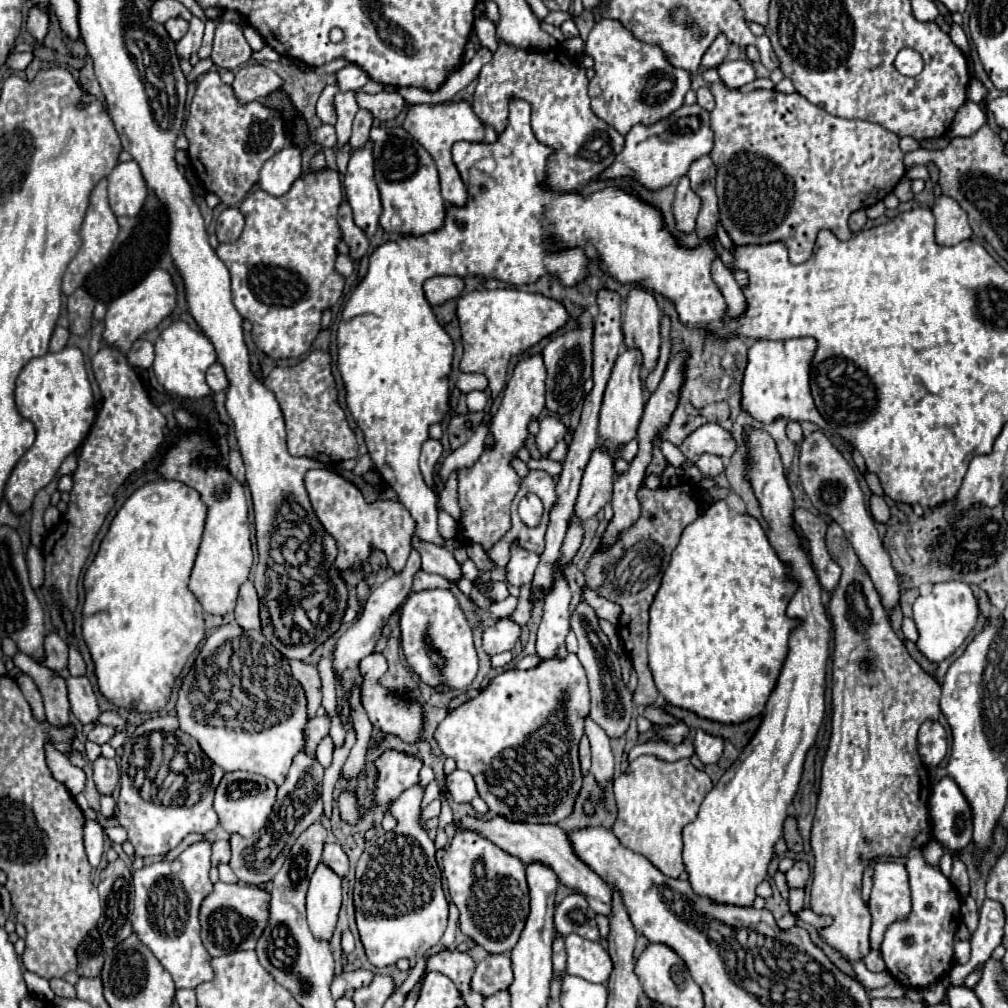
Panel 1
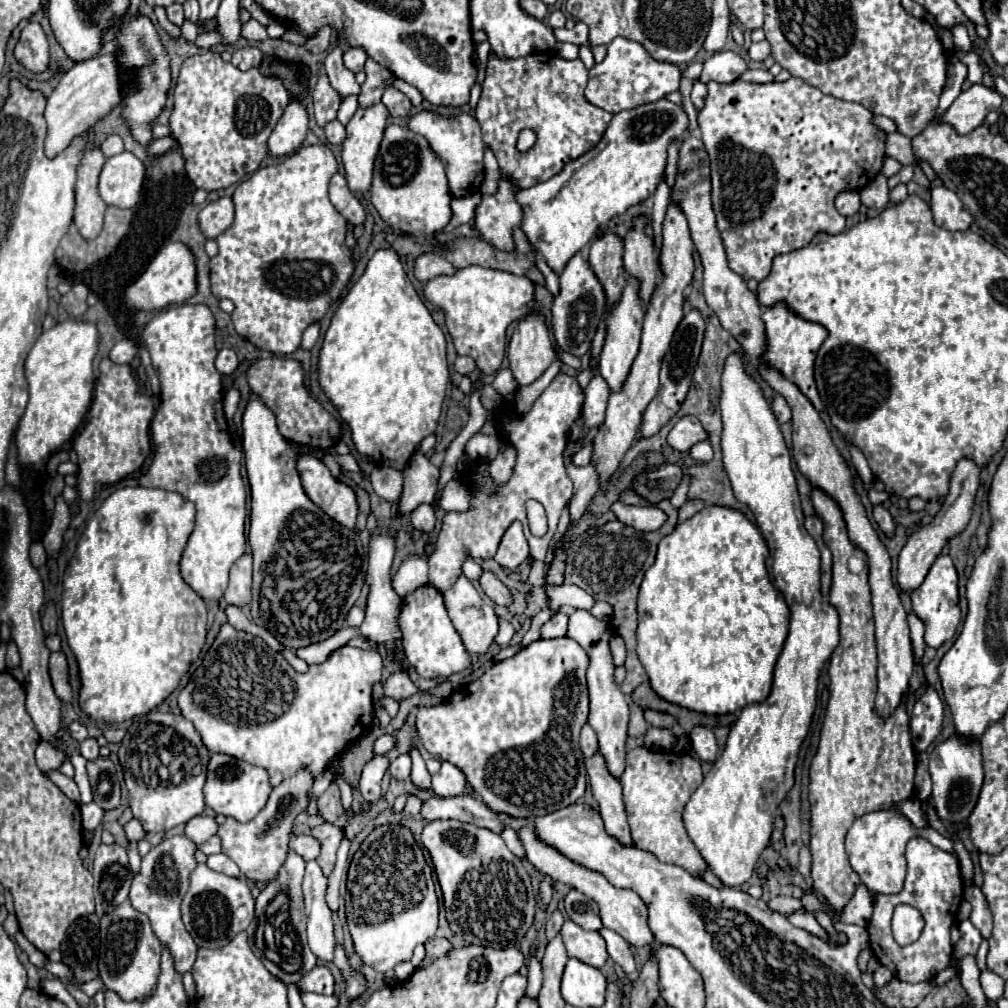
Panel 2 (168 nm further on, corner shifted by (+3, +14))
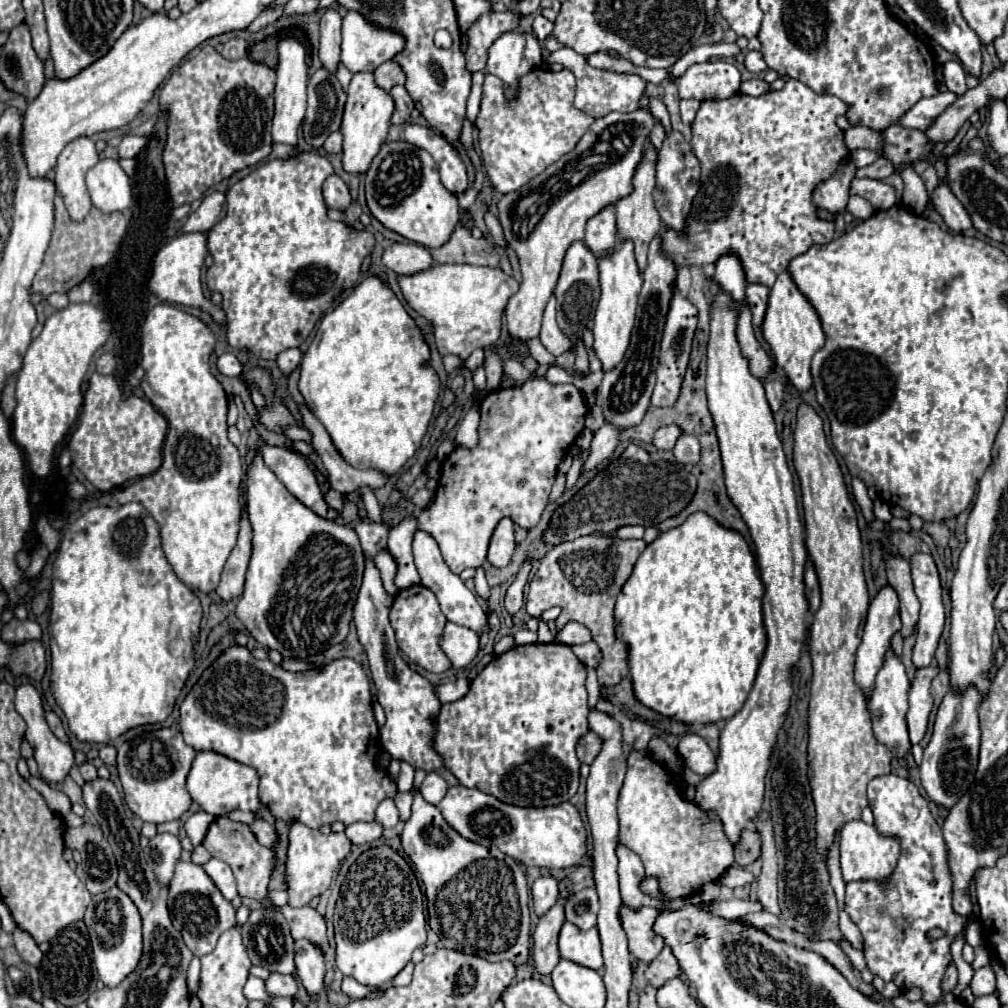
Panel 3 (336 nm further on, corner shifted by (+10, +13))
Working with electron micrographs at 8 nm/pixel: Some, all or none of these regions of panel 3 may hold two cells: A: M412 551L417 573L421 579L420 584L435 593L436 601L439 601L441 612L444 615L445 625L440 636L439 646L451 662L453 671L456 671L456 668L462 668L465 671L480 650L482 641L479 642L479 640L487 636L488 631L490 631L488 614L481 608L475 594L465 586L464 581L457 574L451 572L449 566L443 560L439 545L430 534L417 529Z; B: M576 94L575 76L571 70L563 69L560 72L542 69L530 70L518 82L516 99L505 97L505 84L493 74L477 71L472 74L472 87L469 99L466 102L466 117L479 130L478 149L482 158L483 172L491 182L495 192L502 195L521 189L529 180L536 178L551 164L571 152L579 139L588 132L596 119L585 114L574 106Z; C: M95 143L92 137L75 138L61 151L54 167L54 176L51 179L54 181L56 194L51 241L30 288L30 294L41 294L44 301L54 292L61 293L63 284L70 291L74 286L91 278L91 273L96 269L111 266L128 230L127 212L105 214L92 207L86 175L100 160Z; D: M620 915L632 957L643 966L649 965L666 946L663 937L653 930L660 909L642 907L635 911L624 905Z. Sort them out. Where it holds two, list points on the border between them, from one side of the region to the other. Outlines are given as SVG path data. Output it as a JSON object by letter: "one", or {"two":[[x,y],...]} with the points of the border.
{"A":{"two":[[445,621],[452,621],[469,627],[481,637]]},"B":{"two":[[486,73],[483,78],[479,111],[474,125]]},"C":{"two":[[56,191],[59,192],[66,212],[75,221],[82,219],[91,206]]},"D":"one"}

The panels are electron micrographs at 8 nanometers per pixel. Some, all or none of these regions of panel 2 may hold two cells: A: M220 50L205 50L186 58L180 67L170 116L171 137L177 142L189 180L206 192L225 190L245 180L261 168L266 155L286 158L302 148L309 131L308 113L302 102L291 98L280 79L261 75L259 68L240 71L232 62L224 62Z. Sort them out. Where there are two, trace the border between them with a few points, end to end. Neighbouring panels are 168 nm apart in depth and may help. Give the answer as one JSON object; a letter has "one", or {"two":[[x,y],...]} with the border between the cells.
{"A":{"two":[[291,98],[267,138],[266,147],[268,154]]}}

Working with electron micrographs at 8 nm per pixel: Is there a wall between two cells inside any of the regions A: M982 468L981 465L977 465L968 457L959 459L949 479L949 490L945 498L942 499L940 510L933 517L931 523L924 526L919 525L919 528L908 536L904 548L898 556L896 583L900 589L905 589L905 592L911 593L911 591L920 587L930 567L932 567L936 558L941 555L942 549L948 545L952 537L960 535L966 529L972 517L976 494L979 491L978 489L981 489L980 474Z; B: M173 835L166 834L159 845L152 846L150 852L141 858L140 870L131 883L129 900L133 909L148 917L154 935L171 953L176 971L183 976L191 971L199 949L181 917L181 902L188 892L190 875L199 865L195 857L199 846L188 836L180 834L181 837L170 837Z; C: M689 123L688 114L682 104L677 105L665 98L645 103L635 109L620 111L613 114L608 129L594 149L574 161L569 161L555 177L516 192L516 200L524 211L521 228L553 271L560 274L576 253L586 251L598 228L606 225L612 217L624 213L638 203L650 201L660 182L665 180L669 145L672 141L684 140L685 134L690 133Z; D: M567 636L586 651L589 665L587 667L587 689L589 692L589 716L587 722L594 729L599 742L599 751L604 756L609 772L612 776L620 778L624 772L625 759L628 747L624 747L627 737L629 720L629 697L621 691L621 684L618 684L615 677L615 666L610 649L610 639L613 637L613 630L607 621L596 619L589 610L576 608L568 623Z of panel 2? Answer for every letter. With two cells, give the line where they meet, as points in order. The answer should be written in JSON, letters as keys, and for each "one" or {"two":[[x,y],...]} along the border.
{"A":"one","B":"one","C":"one","D":"one"}

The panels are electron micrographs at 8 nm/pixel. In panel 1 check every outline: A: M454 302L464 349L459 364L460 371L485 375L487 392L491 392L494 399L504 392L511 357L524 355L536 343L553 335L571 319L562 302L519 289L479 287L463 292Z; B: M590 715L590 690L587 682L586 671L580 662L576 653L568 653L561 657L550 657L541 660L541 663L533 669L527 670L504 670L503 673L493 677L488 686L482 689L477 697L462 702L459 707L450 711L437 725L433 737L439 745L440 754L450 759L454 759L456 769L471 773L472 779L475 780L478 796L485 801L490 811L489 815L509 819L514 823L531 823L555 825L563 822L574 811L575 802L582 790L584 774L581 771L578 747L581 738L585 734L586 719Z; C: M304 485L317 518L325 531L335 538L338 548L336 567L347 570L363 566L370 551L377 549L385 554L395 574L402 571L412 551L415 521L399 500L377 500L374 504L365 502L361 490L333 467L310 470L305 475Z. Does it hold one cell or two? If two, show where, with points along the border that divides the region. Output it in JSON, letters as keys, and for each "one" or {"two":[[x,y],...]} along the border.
{"A":"one","B":"one","C":"one"}

